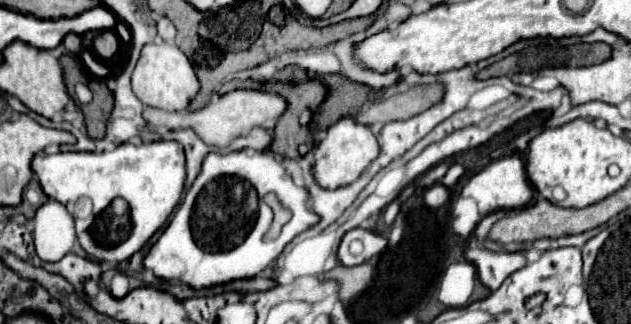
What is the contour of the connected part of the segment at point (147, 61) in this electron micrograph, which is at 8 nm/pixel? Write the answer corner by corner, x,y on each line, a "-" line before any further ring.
152,42
142,48
140,60
132,74
132,90
138,100
146,106
162,108
162,110
184,110
190,100
198,94
198,78
186,54
172,42

